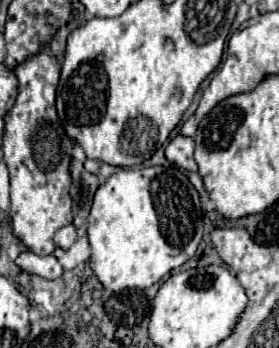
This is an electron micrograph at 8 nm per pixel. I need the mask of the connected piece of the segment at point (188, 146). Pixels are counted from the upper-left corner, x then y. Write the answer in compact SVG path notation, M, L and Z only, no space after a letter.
M178 134L176 138L172 138L166 146L166 158L174 164L178 164L184 170L192 170L196 172L196 162L194 162L194 140L186 138L182 134Z

